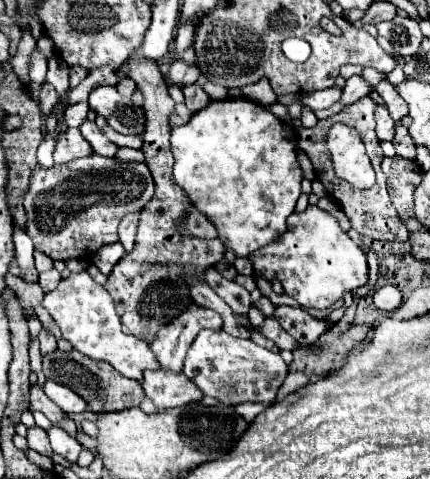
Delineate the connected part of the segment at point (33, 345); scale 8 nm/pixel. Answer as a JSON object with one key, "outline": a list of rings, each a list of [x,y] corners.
{"outline":[[[35,339],[29,345],[30,366],[38,376],[37,384],[42,388],[46,382],[46,377],[42,372],[42,357],[39,349],[39,341]]]}

